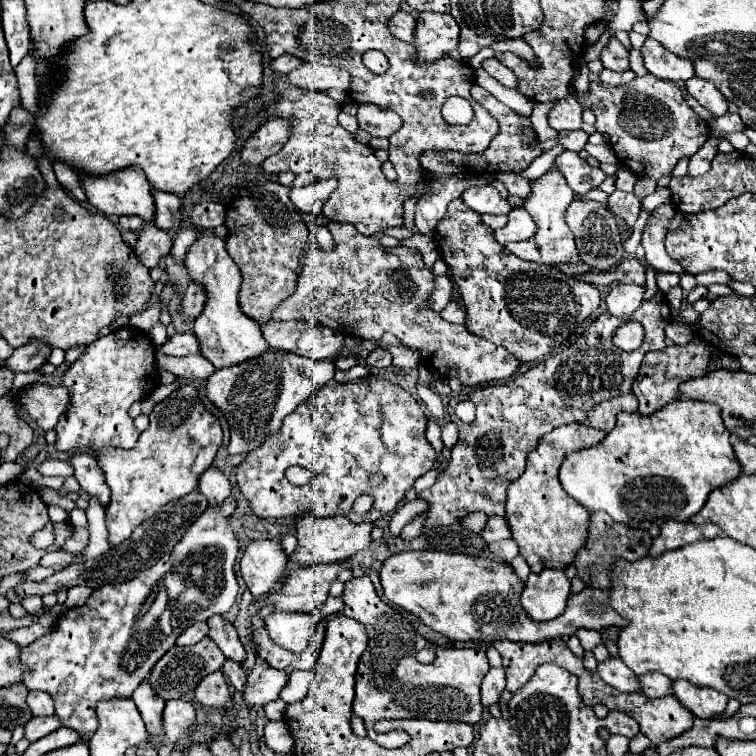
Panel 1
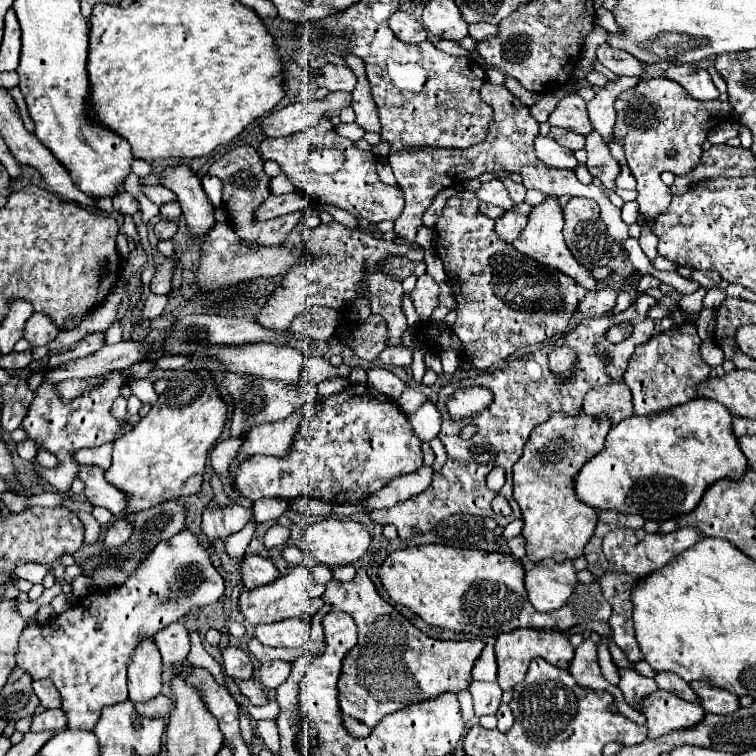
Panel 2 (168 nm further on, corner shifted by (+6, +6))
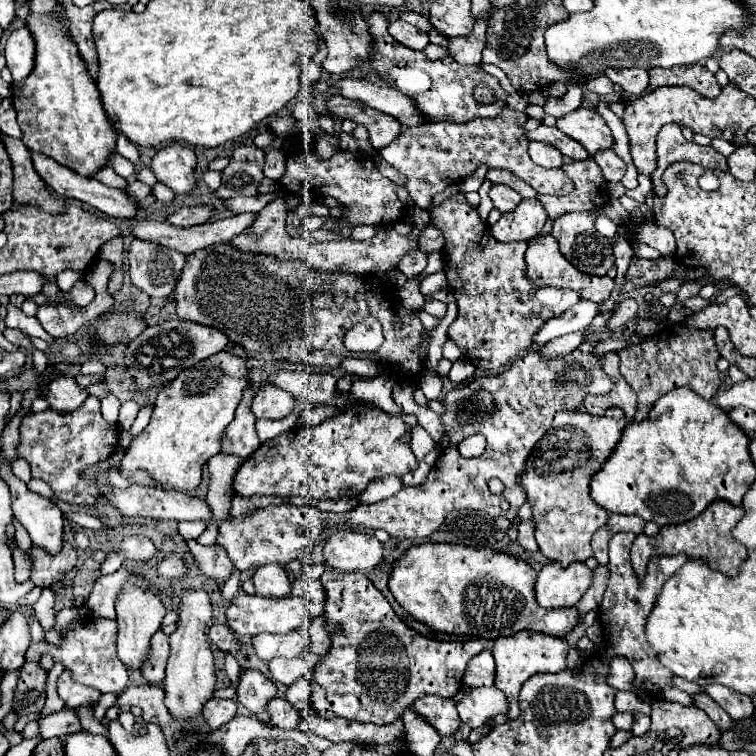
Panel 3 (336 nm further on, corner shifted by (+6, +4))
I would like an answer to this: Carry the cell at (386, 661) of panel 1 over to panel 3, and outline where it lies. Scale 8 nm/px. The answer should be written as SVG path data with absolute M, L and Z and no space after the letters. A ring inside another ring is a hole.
M330 570L322 574L320 582L326 590L324 614L328 618L328 626L342 626L340 632L330 632L332 648L320 664L322 673L316 673L315 669L310 677L310 708L314 708L314 714L318 714L320 718L346 718L356 722L392 724L414 700L418 700L418 696L432 694L442 698L454 698L454 694L462 686L462 674L466 664L472 656L484 650L480 640L444 642L414 632L394 614L382 592L376 590L376 586L362 572L344 574Z

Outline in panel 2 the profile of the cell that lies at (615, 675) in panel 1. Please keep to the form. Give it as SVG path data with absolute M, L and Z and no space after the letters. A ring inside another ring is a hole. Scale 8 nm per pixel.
M618 668L618 674L620 674L618 688L620 688L620 692L624 694L624 700L630 706L640 704L642 696L652 694L652 692L658 690L656 682L652 678L644 678L636 670L632 670L632 668Z

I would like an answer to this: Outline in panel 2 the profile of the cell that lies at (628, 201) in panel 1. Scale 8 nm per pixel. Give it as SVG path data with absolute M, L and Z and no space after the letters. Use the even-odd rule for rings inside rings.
M594 130L586 136L586 152L588 152L588 162L586 167L589 172L601 180L606 190L616 192L614 180L620 172L620 166L608 152L608 146L604 146L602 136Z

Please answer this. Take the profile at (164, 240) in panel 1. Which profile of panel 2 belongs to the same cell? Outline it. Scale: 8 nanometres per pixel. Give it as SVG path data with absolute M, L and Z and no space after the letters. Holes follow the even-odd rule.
M160 220L156 226L154 226L154 232L160 240L170 240L174 234L176 234L176 222L172 220Z

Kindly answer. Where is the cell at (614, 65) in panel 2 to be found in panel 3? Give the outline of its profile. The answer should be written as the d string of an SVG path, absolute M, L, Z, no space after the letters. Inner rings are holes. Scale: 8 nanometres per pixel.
M608 68L606 76L630 96L642 96L648 88L648 74L642 68Z

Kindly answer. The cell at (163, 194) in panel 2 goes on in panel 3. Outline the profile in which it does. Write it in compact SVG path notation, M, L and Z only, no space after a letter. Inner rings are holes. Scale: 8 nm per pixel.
M106 166L106 168L98 170L98 172L94 174L94 178L100 180L100 182L104 182L104 184L110 186L110 188L126 188L126 180L124 180L122 176L118 176L118 174L112 170L112 166Z

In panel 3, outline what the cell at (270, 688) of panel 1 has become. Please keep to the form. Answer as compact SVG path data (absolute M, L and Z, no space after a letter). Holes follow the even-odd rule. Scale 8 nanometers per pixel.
M304 652L302 656L298 658L274 658L270 662L270 672L272 672L272 678L290 686L294 680L310 674L318 664L322 662L322 656L318 654L312 654L312 652Z

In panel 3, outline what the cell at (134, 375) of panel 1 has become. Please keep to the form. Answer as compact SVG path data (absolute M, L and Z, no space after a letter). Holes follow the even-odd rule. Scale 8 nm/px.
M90 396L82 408L74 412L56 412L44 410L38 414L28 414L20 424L20 446L18 456L28 460L32 468L32 478L40 478L50 484L58 500L68 504L82 504L94 506L102 492L96 482L80 480L82 472L116 452L120 440L120 430L114 424L108 424L100 414L100 400Z

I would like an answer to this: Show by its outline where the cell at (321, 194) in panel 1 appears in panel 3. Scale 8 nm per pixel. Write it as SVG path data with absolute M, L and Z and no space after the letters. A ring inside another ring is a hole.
M238 214L238 216L232 216L232 218L206 222L206 224L190 226L190 228L174 226L174 224L168 224L166 220L136 220L134 218L134 220L130 220L130 234L134 238L138 238L138 240L148 240L148 242L154 242L154 244L160 244L160 246L168 246L168 248L174 248L174 250L178 250L182 254L192 254L192 252L208 248L212 244L232 240L236 234L244 232L252 224L254 218L256 218L256 214Z

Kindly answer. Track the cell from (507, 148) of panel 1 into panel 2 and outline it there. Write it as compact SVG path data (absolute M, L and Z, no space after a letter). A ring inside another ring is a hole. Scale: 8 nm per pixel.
M484 82L480 88L480 98L492 104L494 108L494 120L488 130L488 140L484 140L478 146L470 148L412 148L402 152L390 154L390 166L394 170L394 176L398 180L398 186L404 190L406 206L400 214L400 218L394 222L394 234L400 238L406 238L414 242L416 230L422 224L422 214L432 204L434 196L452 184L478 178L484 172L496 172L496 170L510 170L518 172L524 180L526 188L540 190L544 194L556 194L556 196L586 196L594 200L600 206L600 218L608 226L608 232L616 238L618 244L626 242L628 236L628 224L620 216L620 208L616 208L608 194L594 186L594 184L582 184L574 172L570 170L554 170L548 168L540 158L534 154L534 138L538 136L538 122L532 118L528 106L524 106L514 94L510 94L504 86L494 86L490 82Z

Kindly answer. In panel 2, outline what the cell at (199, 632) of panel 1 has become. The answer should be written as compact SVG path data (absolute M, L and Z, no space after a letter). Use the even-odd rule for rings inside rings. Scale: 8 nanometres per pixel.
M176 622L158 632L154 642L162 654L164 666L174 666L180 664L190 652L190 630L182 622Z

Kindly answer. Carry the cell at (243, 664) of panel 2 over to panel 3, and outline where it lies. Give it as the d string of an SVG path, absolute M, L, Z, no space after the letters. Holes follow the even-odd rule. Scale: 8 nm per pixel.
M242 670L238 680L238 702L244 704L254 716L262 718L270 726L270 714L266 712L268 700L278 696L272 680L256 670Z

